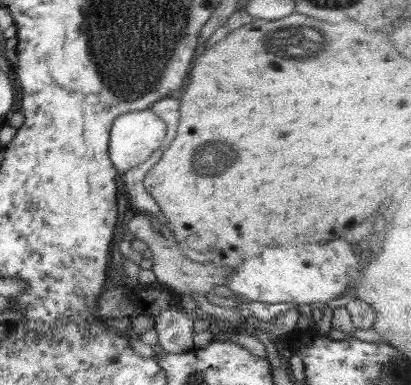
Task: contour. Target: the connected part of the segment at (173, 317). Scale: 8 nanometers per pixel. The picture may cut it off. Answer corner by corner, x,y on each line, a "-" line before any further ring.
162,310
156,314
155,329
163,354
182,353
194,348
194,320
180,310

